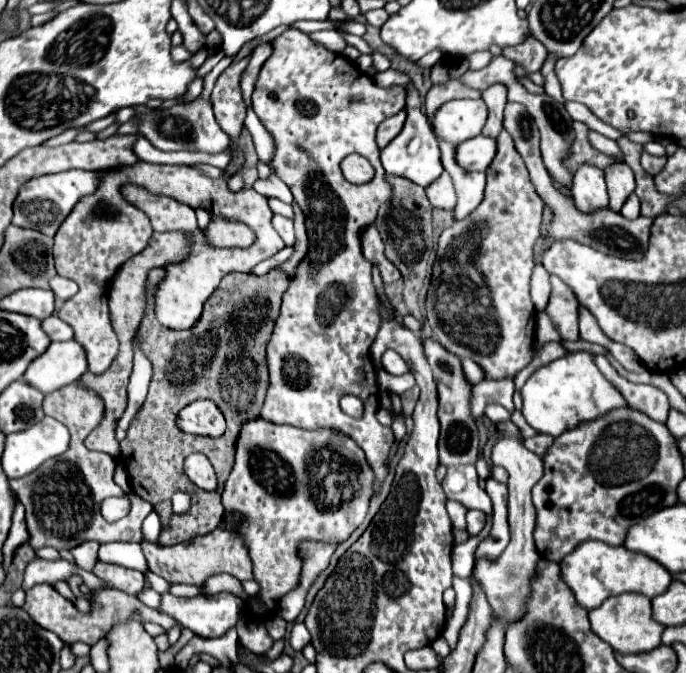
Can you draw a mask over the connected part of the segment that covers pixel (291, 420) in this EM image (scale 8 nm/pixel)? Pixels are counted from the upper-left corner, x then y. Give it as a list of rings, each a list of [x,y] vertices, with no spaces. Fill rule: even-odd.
[[[286,30],[282,32],[274,42],[274,52],[270,56],[270,60],[266,60],[266,64],[262,66],[260,70],[260,76],[256,80],[256,88],[254,88],[254,94],[252,94],[252,108],[254,112],[258,114],[260,122],[264,124],[264,128],[272,134],[274,138],[274,158],[270,162],[270,168],[272,172],[290,188],[290,192],[294,194],[294,202],[302,208],[304,216],[306,216],[306,232],[308,232],[308,254],[302,258],[302,262],[298,264],[294,276],[290,278],[290,286],[288,290],[284,292],[282,296],[282,308],[280,308],[280,316],[276,320],[276,326],[274,326],[274,332],[272,332],[272,338],[268,342],[268,350],[266,350],[266,360],[268,360],[268,370],[270,370],[270,386],[268,386],[268,392],[266,392],[266,402],[264,402],[264,408],[262,408],[262,418],[274,422],[274,424],[292,424],[292,426],[298,426],[298,428],[308,428],[308,430],[316,430],[316,428],[336,428],[348,436],[352,436],[360,448],[364,448],[366,456],[368,456],[368,462],[372,464],[372,470],[376,472],[376,492],[380,490],[380,484],[384,480],[384,476],[388,474],[388,466],[386,466],[386,458],[388,458],[388,452],[390,452],[390,446],[394,442],[394,434],[392,434],[392,428],[388,426],[382,426],[378,420],[376,420],[376,410],[378,410],[378,382],[376,382],[376,370],[374,370],[374,364],[372,364],[372,358],[368,358],[368,350],[370,350],[370,344],[374,342],[374,336],[380,328],[380,316],[378,316],[378,298],[376,298],[376,288],[374,288],[374,282],[372,282],[372,264],[366,262],[366,258],[362,256],[362,232],[366,226],[370,226],[374,220],[376,220],[376,212],[380,208],[380,204],[384,200],[388,200],[390,196],[390,188],[384,180],[384,168],[380,164],[380,150],[376,146],[376,128],[378,124],[388,118],[388,116],[394,116],[396,112],[400,112],[406,104],[406,92],[404,88],[400,86],[392,86],[392,88],[380,88],[374,84],[374,80],[370,76],[366,76],[352,60],[348,60],[344,54],[334,54],[330,50],[326,50],[324,46],[312,42],[304,32],[300,30]],[[352,152],[358,152],[362,154],[364,158],[368,158],[376,170],[374,178],[368,182],[368,184],[350,184],[342,172],[340,172],[340,162],[352,154]],[[346,394],[354,394],[358,396],[364,406],[366,406],[366,412],[364,412],[364,420],[354,420],[354,418],[348,418],[346,414],[340,412],[340,398],[346,396]]]

